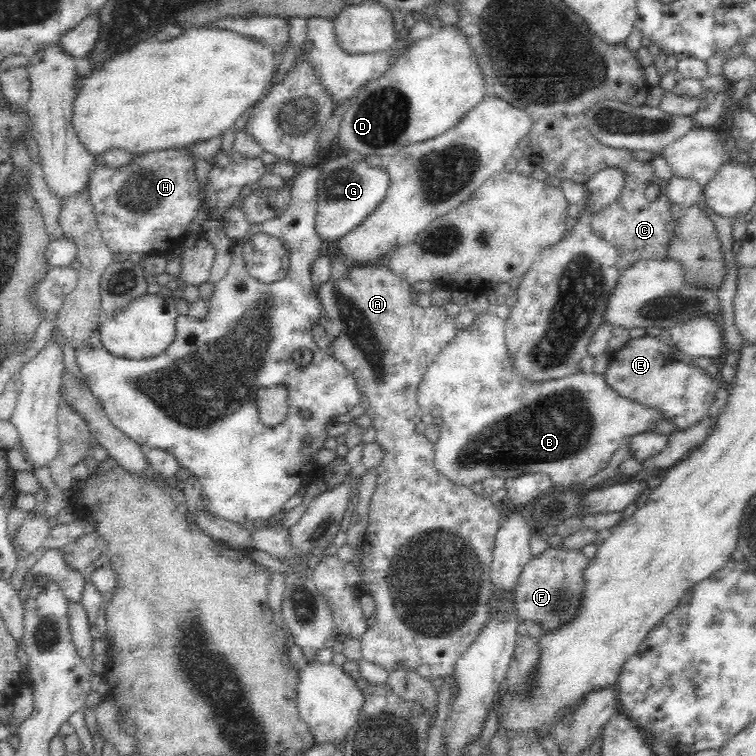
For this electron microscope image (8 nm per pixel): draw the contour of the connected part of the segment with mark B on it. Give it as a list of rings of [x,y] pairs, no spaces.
[[[487,311],[476,315],[474,322],[467,329],[458,330],[456,336],[442,348],[434,360],[428,364],[428,368],[424,371],[422,380],[419,382],[417,392],[417,401],[421,410],[433,417],[442,419],[442,424],[439,430],[438,440],[435,442],[435,459],[436,467],[441,473],[444,473],[448,479],[466,486],[470,486],[475,482],[482,482],[488,477],[500,477],[508,479],[528,473],[544,473],[549,476],[551,483],[556,487],[569,488],[572,484],[579,484],[586,481],[590,476],[594,476],[600,472],[612,458],[612,454],[620,448],[622,440],[626,436],[637,435],[640,433],[656,430],[658,424],[662,420],[666,420],[666,413],[660,407],[652,407],[648,403],[634,399],[629,396],[624,396],[612,388],[608,383],[607,372],[575,372],[564,378],[550,379],[544,382],[528,382],[516,372],[512,371],[512,363],[508,357],[508,348],[505,345],[504,320],[498,318],[493,312]]]

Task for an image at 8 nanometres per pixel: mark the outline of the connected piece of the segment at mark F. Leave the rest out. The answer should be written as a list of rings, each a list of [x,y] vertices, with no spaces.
[[[549,547],[538,558],[530,560],[516,584],[514,605],[518,611],[518,620],[538,622],[544,632],[568,620],[579,607],[585,585],[583,570],[588,561],[580,549],[566,550],[559,547]]]

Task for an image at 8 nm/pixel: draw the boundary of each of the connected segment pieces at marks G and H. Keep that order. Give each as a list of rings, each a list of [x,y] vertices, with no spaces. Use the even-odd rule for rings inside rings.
[[[344,155],[326,159],[319,166],[321,173],[317,182],[315,228],[320,240],[332,245],[374,212],[388,188],[389,174],[383,165],[376,167],[365,160],[352,160]]]
[[[180,148],[138,154],[134,162],[124,168],[109,168],[101,160],[98,162],[98,170],[91,176],[87,193],[98,229],[113,254],[165,255],[179,248],[198,217],[196,158],[187,153],[187,148]]]

